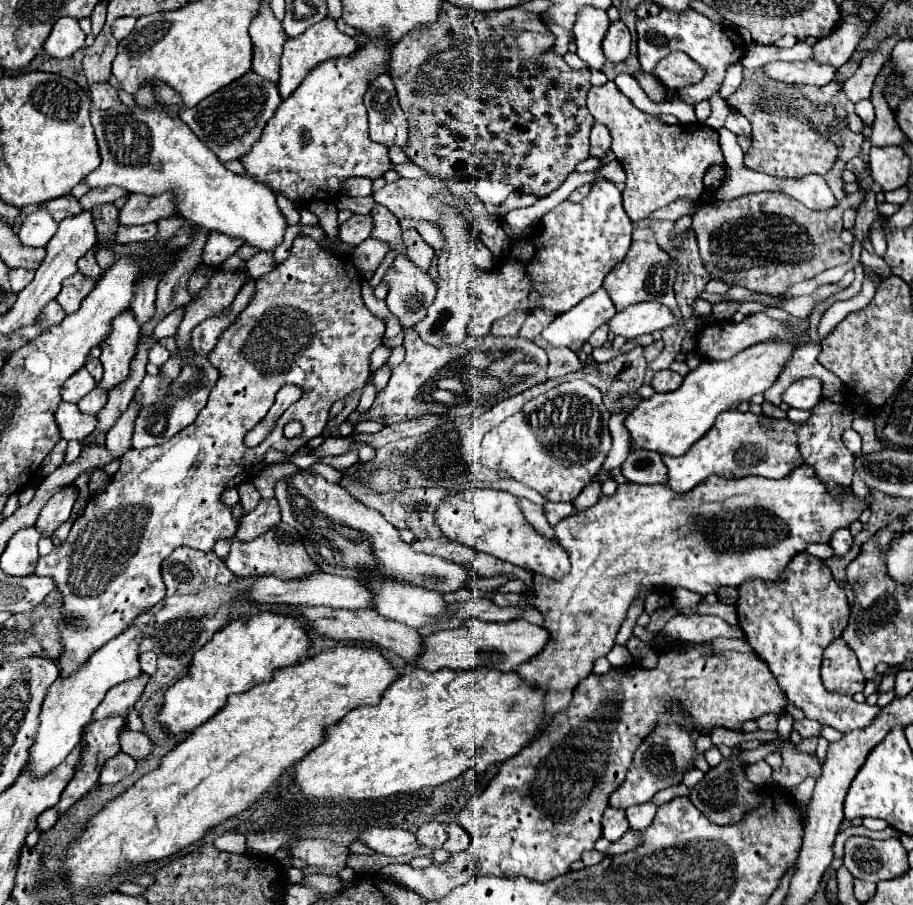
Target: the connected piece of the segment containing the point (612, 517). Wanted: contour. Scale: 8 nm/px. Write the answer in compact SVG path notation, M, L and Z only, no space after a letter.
M802 464L780 480L760 476L728 480L710 476L708 482L700 482L700 486L688 494L672 494L668 486L620 484L616 496L602 496L598 504L586 512L576 510L572 516L564 518L554 532L556 540L570 556L572 572L562 580L534 576L534 608L544 616L542 628L546 628L552 638L548 640L548 646L536 654L536 658L530 658L524 666L520 666L520 670L516 670L528 684L546 690L544 724L548 724L556 712L568 708L572 690L592 672L596 658L610 652L618 628L642 588L654 590L656 586L672 586L688 588L706 596L724 586L740 586L748 578L776 582L798 552L804 552L812 542L830 542L834 530L848 528L866 508L870 508L870 504L872 494L864 500L854 494L852 498L844 498L844 502L840 502L840 498L832 498L824 482L816 478L812 466Z

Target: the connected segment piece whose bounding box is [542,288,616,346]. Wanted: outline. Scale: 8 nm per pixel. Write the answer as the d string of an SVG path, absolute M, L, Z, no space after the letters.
M604 288L590 294L572 310L560 314L546 330L542 330L542 338L552 346L570 346L572 342L586 342L588 336L608 322L616 314L616 308Z

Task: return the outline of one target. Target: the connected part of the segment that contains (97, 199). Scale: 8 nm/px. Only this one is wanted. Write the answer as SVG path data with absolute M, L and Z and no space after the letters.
M108 186L108 188L94 188L90 190L86 196L80 198L80 204L84 206L84 210L92 210L94 206L100 206L100 204L106 204L106 202L114 202L122 196L130 194L128 190L122 190L118 186Z

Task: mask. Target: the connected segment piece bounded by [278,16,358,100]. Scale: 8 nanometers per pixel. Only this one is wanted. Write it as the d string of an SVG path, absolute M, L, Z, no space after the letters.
M326 16L322 22L318 22L316 26L310 26L300 38L288 38L284 42L284 52L282 52L282 68L280 68L280 96L282 100L286 100L306 78L306 74L320 62L328 60L328 58L340 58L340 56L350 56L356 50L356 40L352 36L342 34L336 28L336 20Z

